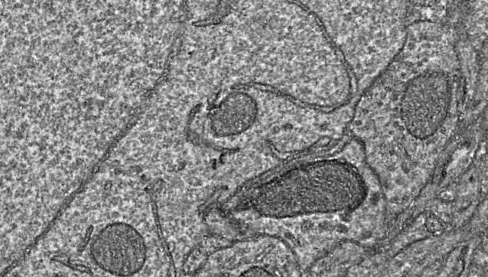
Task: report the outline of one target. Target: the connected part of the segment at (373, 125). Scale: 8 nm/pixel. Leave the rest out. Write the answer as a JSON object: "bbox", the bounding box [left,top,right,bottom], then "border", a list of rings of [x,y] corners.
{"bbox":[347,20,460,224],"border":[[[418,20],[407,26],[406,39],[404,45],[397,56],[392,60],[388,67],[381,73],[372,85],[362,94],[358,100],[352,120],[347,130],[351,135],[357,138],[364,147],[366,163],[373,169],[378,176],[386,206],[386,224],[387,219],[395,217],[406,209],[413,200],[419,195],[422,188],[426,185],[433,174],[440,154],[449,140],[459,131],[459,112],[457,92],[459,86],[460,63],[455,50],[456,31],[446,22],[433,22],[427,20]]]}

